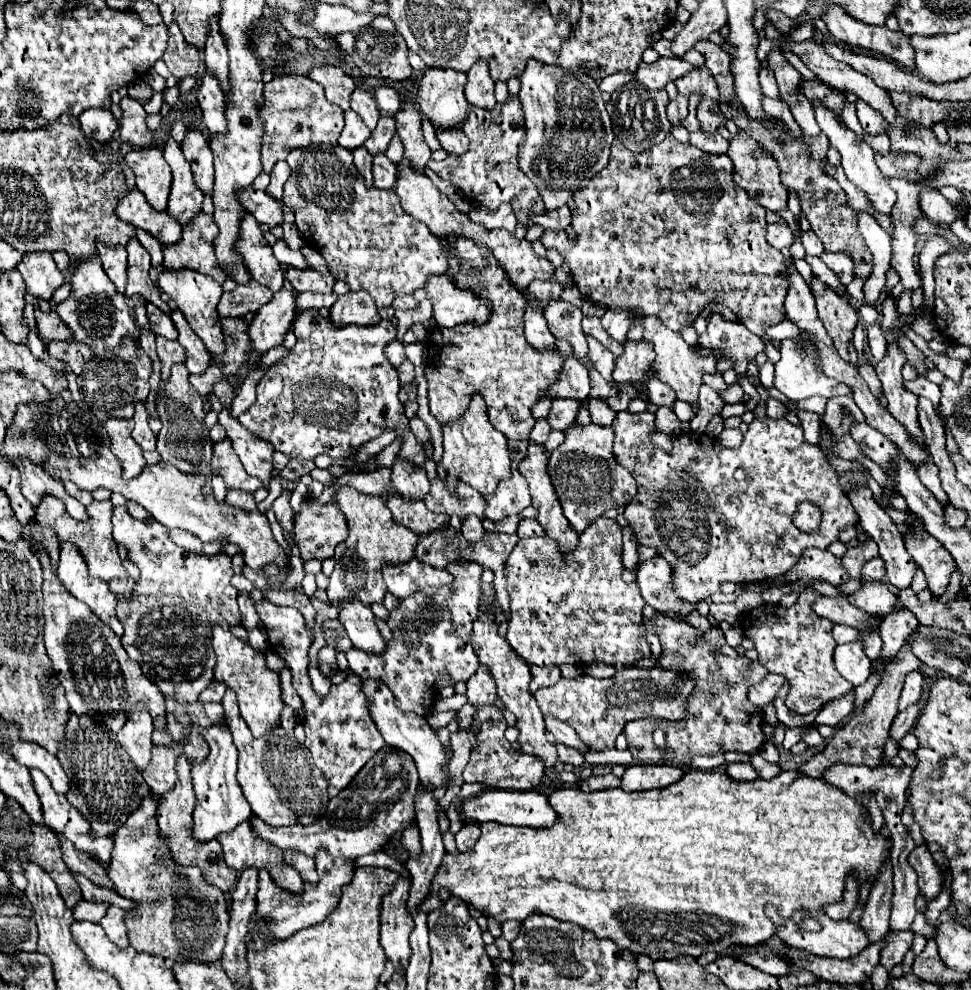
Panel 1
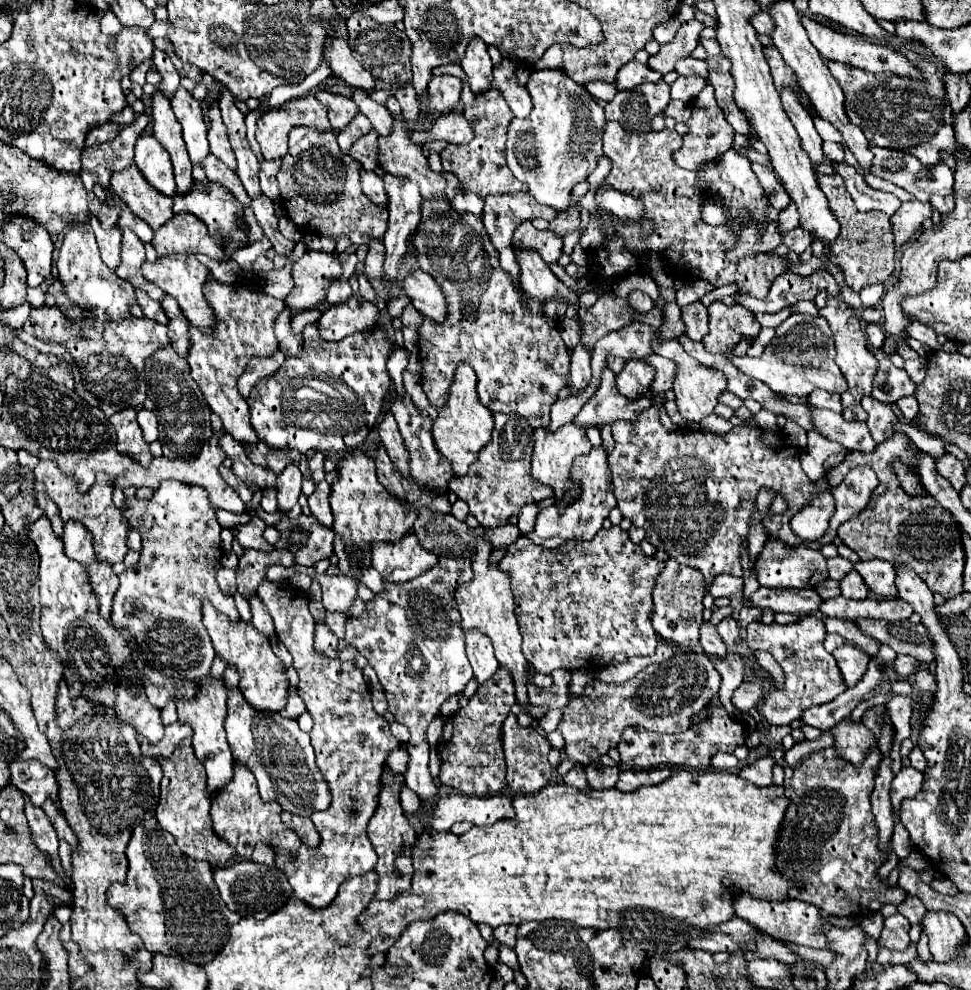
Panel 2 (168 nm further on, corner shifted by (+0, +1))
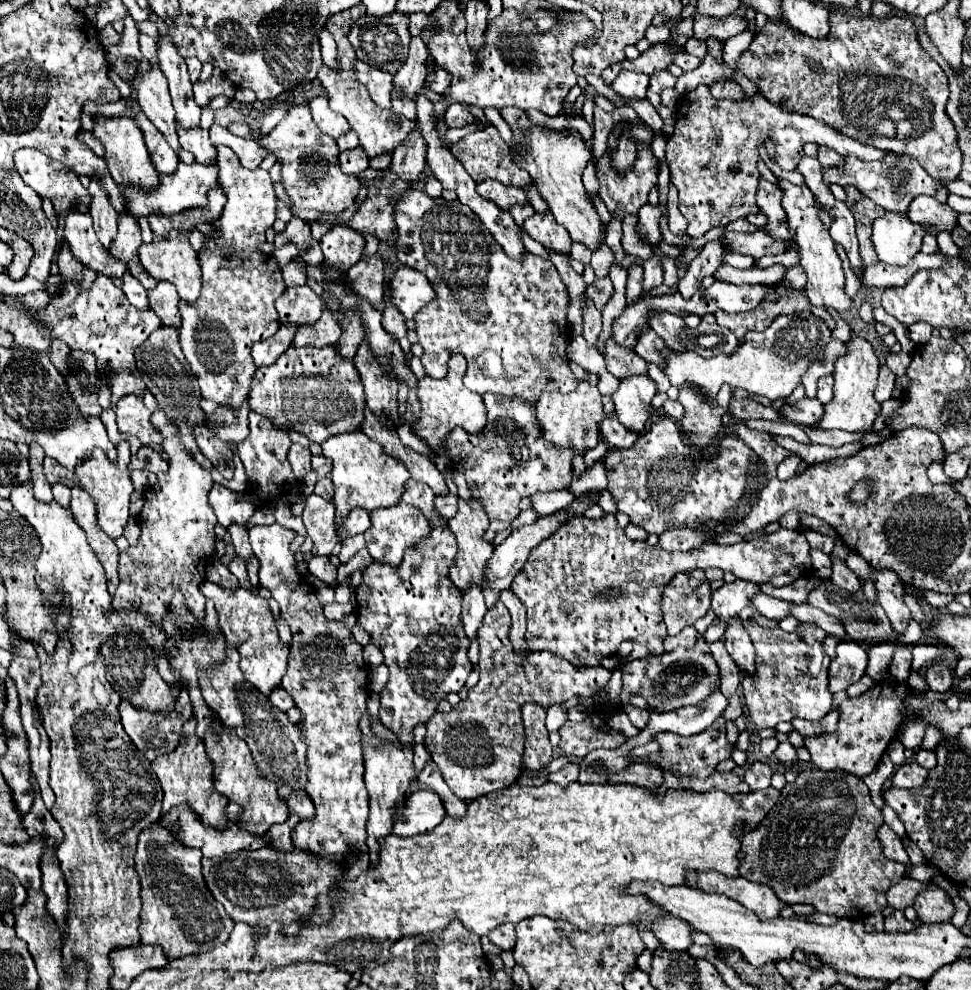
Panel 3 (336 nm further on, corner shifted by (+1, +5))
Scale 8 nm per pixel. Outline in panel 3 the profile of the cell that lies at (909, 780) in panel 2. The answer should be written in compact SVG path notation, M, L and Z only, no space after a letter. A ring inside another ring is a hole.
M909 761L897 767L897 771L891 777L891 783L893 787L899 787L899 789L913 789L913 787L921 787L925 779L927 779L927 769L923 769L915 761Z

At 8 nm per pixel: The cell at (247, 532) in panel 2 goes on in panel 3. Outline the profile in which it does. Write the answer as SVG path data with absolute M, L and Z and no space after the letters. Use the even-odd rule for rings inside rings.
M277 523L249 527L249 541L261 565L259 587L277 599L281 617L293 633L289 665L281 687L305 713L301 727L305 727L305 739L309 739L309 783L305 791L315 803L315 819L299 821L291 833L291 841L295 849L343 859L345 871L341 877L353 881L369 867L369 851L365 845L369 795L363 783L363 743L359 729L369 695L369 673L361 655L363 647L353 639L349 629L325 619L323 605L317 601L313 587L293 571L295 557L291 543L295 537L295 531Z

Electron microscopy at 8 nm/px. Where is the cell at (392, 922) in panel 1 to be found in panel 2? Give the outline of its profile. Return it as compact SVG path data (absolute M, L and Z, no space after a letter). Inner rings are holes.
M388 767L382 773L382 791L380 791L380 803L378 809L374 813L374 817L368 823L368 837L372 841L372 847L378 855L378 863L374 867L374 871L378 873L378 899L394 899L396 893L400 889L410 889L410 879L412 879L412 859L408 859L406 855L402 857L400 853L406 851L406 847L414 845L416 841L416 831L414 827L408 823L404 809L400 805L400 789L404 787L404 777L402 775L394 775L394 771L390 771ZM400 869L402 877L398 877L394 871Z

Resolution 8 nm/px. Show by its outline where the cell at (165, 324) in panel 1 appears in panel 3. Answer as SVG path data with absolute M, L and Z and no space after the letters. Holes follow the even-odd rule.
M125 273L123 275L123 291L129 299L131 305L135 305L137 309L145 311L149 309L149 301L147 301L147 289L131 275L131 273Z

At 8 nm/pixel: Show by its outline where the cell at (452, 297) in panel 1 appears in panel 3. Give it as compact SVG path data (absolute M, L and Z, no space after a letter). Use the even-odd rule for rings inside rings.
M397 267L393 279L387 285L387 297L391 297L397 309L407 319L411 319L421 307L433 301L435 289L421 271L409 267Z

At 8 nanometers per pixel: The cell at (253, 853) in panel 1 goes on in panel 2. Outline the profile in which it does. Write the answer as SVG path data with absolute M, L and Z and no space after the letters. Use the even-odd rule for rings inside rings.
M234 761L232 781L226 787L222 787L222 791L218 791L218 795L214 795L210 815L212 815L214 831L222 839L226 839L232 847L236 847L240 859L250 859L258 841L272 845L276 851L288 849L288 851L296 853L300 849L300 839L298 839L296 831L292 827L286 827L280 821L280 811L282 811L280 803L262 801L262 797L258 795L254 775L250 775L250 771L246 771L246 767L242 767L242 763Z

